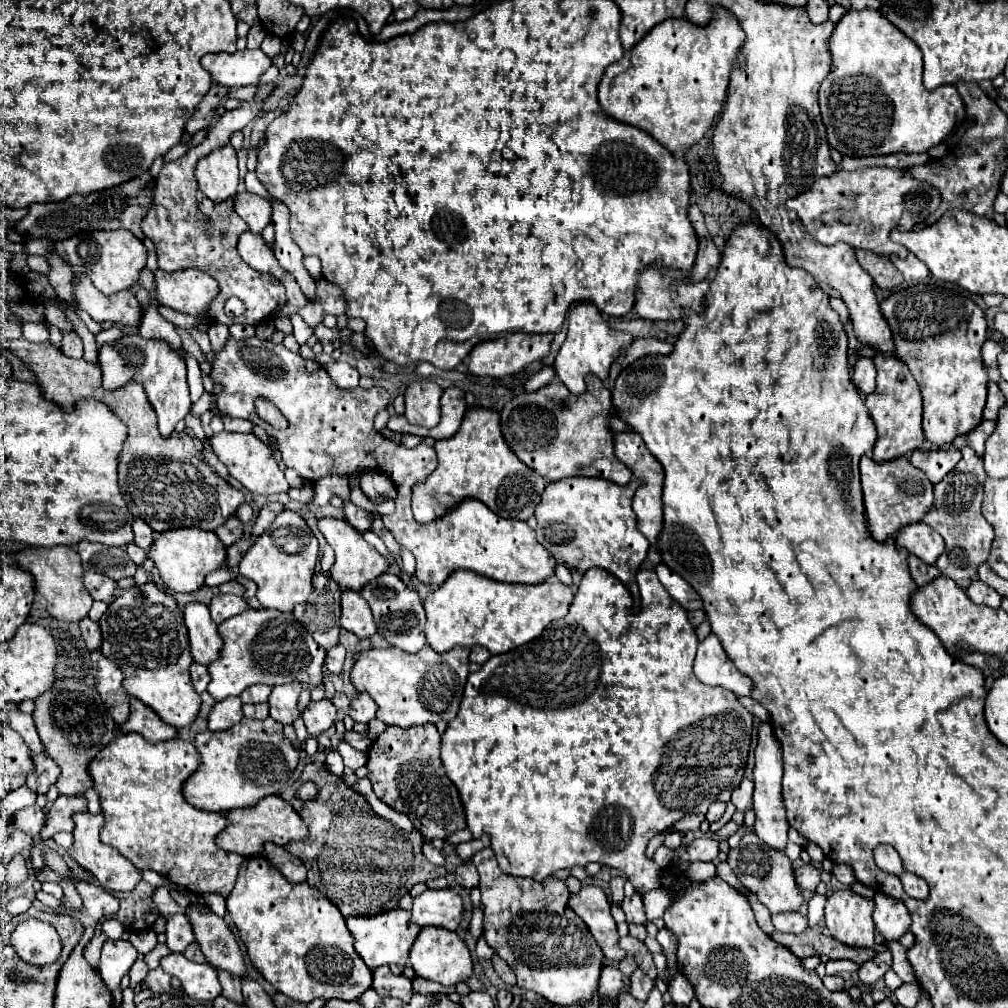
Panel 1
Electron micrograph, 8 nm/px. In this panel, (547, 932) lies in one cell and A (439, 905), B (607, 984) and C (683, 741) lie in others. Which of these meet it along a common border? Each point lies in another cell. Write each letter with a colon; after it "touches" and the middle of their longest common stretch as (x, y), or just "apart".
A: apart
B: touches (599, 979)
C: touches (515, 874)

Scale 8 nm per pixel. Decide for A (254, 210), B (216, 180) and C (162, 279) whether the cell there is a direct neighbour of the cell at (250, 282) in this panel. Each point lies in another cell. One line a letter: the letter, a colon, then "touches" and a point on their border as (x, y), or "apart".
A: touches (237, 215)
B: touches (197, 180)
C: touches (200, 270)

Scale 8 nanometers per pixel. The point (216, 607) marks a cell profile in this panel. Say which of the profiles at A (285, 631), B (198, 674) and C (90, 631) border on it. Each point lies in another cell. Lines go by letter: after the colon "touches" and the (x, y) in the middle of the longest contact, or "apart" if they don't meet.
A: touches (232, 616)
B: apart
C: apart

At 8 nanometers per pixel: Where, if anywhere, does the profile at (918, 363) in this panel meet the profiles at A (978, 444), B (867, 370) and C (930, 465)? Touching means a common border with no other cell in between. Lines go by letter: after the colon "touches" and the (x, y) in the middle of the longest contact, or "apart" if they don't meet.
A: touches (966, 433)
B: apart
C: touches (939, 447)

